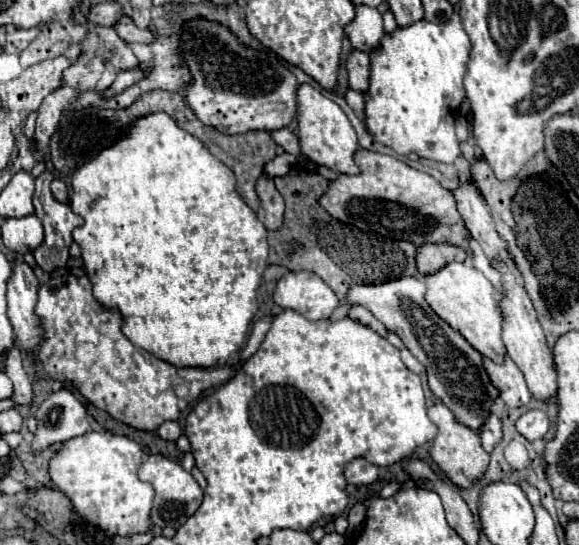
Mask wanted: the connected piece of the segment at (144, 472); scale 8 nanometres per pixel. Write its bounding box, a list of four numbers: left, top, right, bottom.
[139,455,203,527]

